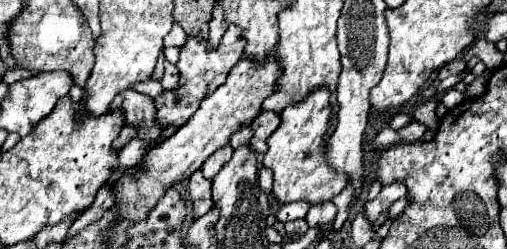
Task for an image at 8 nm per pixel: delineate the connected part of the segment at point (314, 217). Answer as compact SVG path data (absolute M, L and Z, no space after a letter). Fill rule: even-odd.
M332 202L314 204L306 214L308 226L324 226L324 224L330 224L334 218L336 218L336 206Z

